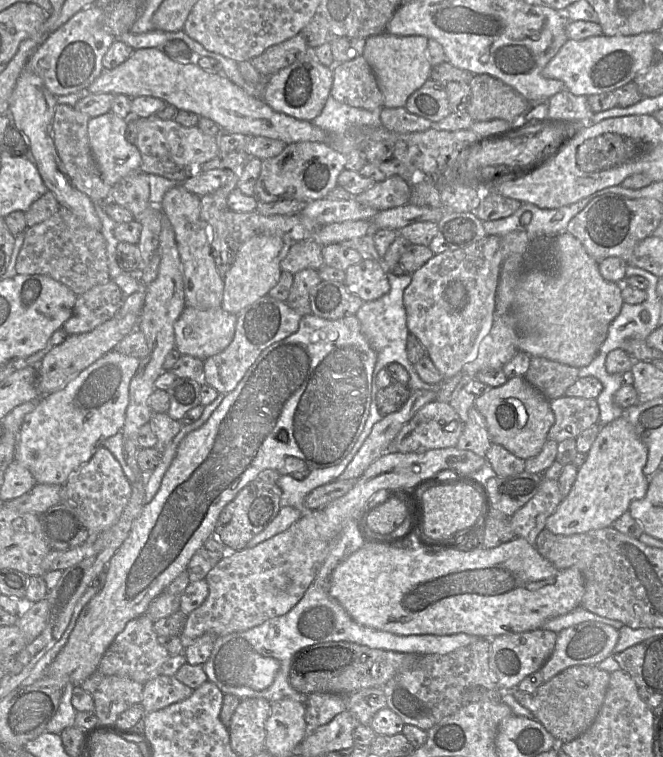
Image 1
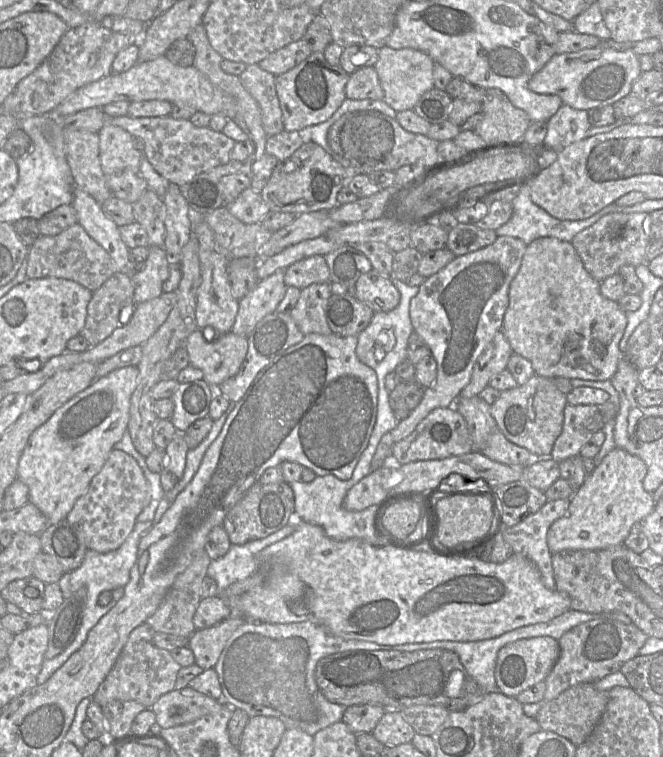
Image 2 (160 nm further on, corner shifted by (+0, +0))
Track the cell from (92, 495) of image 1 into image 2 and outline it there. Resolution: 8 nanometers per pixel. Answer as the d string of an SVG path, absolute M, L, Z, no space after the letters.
M112 449L105 464L92 478L87 491L77 499L66 519L82 532L82 538L88 550L108 553L118 549L124 543L133 531L138 515L149 502L149 485L137 461L122 450Z

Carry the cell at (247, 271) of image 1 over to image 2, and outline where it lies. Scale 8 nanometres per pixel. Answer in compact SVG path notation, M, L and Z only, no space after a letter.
M279 269L263 280L238 301L238 312L231 331L247 337L267 314L276 311L283 299L287 286L284 283L284 270Z

